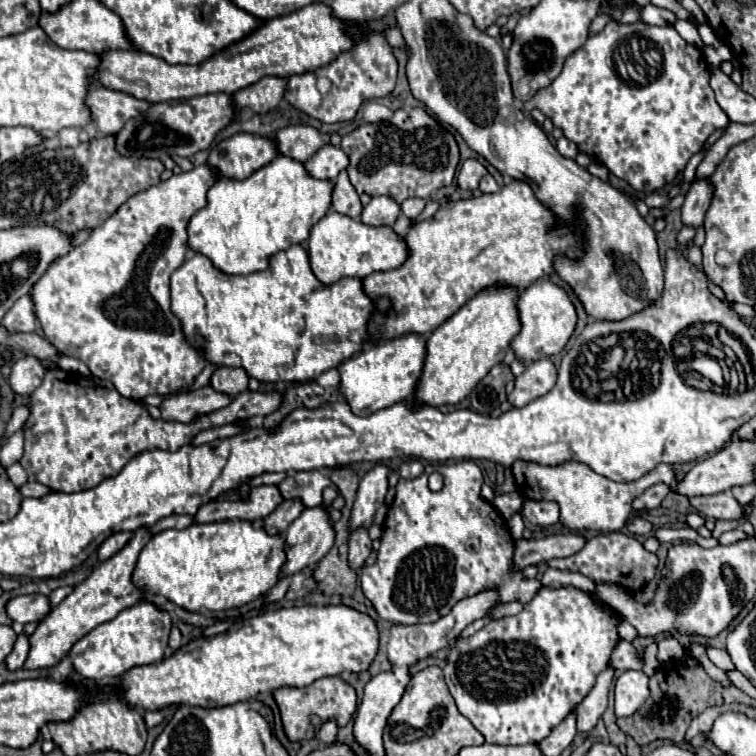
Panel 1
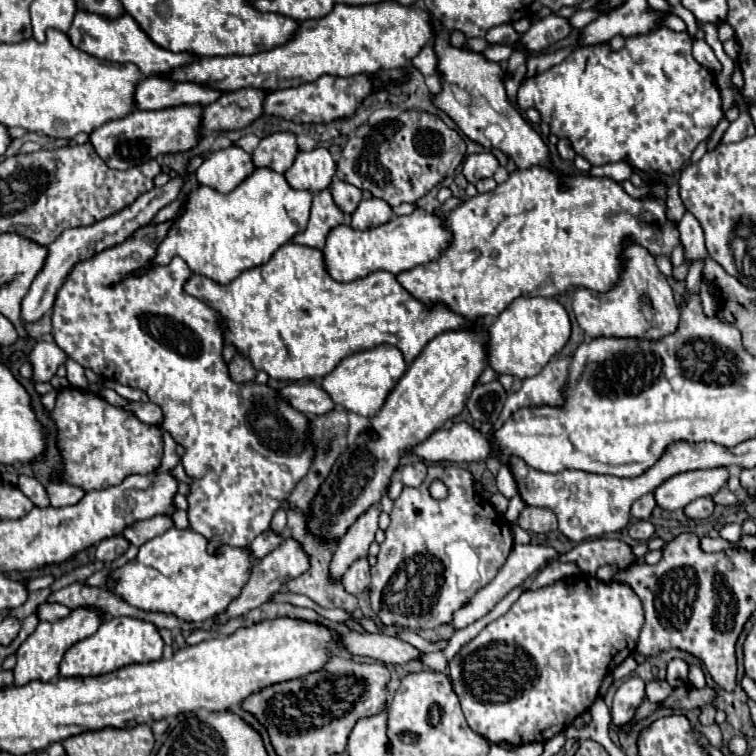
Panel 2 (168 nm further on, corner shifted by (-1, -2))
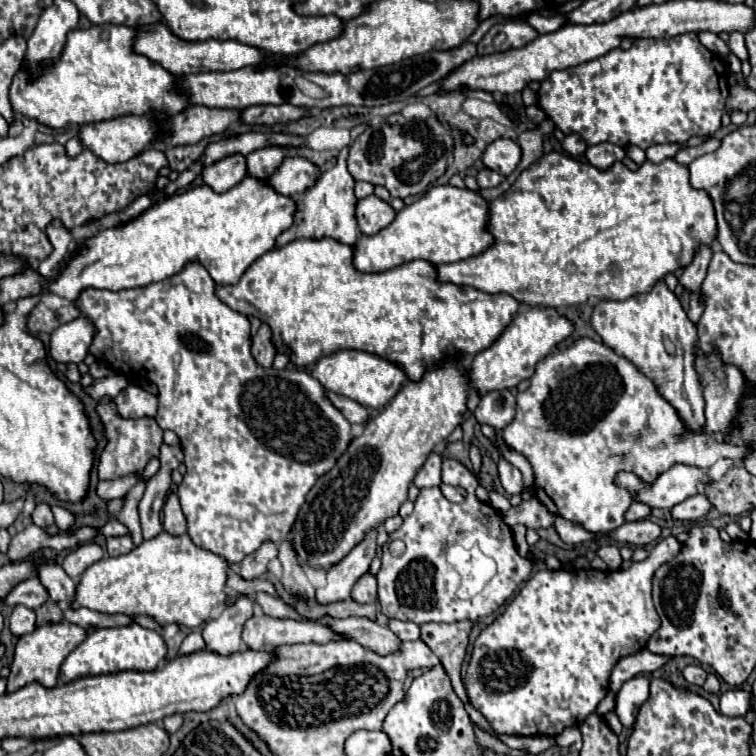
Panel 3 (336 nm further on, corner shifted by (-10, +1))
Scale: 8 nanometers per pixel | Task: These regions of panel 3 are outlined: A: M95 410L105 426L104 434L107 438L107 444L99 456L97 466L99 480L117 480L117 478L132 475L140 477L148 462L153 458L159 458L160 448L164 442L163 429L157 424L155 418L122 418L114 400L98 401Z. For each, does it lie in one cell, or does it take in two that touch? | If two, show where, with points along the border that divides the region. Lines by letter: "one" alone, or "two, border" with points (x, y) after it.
A: one

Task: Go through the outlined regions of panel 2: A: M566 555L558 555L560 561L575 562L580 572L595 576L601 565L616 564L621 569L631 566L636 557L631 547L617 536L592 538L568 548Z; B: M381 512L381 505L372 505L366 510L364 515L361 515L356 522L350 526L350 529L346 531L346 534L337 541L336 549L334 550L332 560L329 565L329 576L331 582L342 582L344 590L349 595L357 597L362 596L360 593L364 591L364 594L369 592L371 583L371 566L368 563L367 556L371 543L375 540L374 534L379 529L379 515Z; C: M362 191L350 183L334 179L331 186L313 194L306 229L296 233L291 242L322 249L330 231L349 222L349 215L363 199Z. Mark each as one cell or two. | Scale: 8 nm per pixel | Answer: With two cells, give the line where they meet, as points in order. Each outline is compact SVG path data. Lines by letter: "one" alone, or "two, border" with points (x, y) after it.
A: one
B: two, border (366, 558), (359, 558), (355, 561), (341, 576), (341, 581)
C: two, border (331, 186), (333, 200), (348, 215)

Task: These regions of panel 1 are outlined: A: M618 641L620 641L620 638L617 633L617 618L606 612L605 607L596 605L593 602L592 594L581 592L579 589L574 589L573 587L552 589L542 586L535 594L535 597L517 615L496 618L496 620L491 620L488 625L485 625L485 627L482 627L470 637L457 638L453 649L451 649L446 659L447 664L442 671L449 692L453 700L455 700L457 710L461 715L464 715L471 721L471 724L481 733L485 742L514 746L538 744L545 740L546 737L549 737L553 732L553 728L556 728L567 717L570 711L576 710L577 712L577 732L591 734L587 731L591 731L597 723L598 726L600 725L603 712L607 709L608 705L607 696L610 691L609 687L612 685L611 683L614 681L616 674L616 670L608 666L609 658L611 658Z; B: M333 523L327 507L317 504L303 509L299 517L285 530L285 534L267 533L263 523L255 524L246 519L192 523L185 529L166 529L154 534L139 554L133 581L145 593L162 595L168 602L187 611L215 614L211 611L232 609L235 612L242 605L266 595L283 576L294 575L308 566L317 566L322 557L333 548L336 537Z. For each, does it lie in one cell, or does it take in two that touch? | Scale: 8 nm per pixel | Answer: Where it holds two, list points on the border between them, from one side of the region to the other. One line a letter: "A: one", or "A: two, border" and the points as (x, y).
A: two, border (607, 665), (595, 678), (592, 686), (578, 703), (576, 709)
B: two, border (284, 534), (286, 560), (280, 572), (282, 576)

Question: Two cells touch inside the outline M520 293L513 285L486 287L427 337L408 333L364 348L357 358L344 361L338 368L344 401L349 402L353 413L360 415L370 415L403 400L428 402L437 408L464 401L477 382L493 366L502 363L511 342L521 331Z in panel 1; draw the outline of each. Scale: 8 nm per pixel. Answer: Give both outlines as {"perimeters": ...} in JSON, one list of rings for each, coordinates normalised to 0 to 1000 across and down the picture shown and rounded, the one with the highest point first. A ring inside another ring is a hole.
{"perimeters":[[[[679,377],[636,382],[598,419],[565,443],[562,484],[546,528],[582,540],[585,536],[603,536],[619,526],[631,505],[652,484],[664,480],[669,466],[676,462],[676,452],[689,438],[685,407],[688,388]]],[[[540,440],[499,458],[481,460],[472,474],[455,478],[447,487],[451,495],[450,517],[455,530],[462,532],[467,546],[489,549],[500,541],[520,536],[521,532],[545,529],[557,503],[563,468],[563,446],[552,440]]]]}

